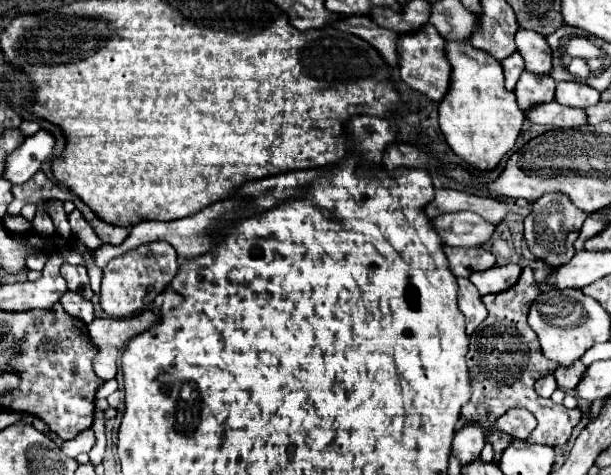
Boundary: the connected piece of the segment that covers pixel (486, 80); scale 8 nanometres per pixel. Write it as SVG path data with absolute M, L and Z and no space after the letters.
M447 43L447 59L453 65L451 87L439 103L439 127L451 151L479 171L491 171L513 149L525 121L515 95L503 85L501 63L467 43Z

